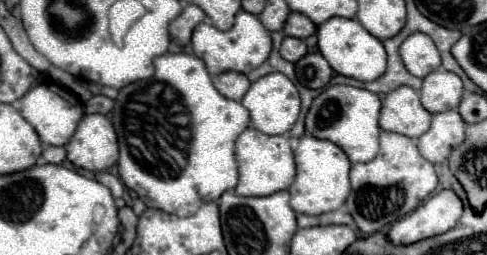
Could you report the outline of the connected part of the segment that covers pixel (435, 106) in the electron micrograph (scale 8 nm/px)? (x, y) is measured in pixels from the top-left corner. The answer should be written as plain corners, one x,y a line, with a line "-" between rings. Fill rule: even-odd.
435,70
423,78
423,86
419,94
421,94
421,104
431,114
453,110
461,102
463,82
453,72

